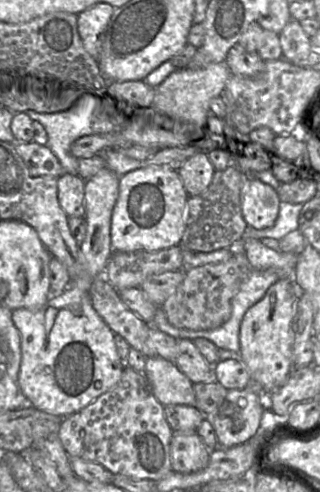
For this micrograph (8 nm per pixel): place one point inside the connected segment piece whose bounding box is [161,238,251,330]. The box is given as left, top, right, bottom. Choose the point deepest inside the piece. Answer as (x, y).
(203, 300)

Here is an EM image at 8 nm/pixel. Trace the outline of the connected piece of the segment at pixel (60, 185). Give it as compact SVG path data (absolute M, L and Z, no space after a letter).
M63 173L57 178L57 197L61 209L68 217L84 217L85 180L78 175Z

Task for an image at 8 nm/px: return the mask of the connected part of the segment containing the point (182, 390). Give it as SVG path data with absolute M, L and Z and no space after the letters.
M158 356L148 357L143 374L163 406L181 404L196 407L193 383L174 362Z

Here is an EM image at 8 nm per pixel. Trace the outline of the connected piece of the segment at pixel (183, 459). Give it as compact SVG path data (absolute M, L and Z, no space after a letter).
M197 431L173 432L170 442L172 471L192 473L204 469L210 450Z

